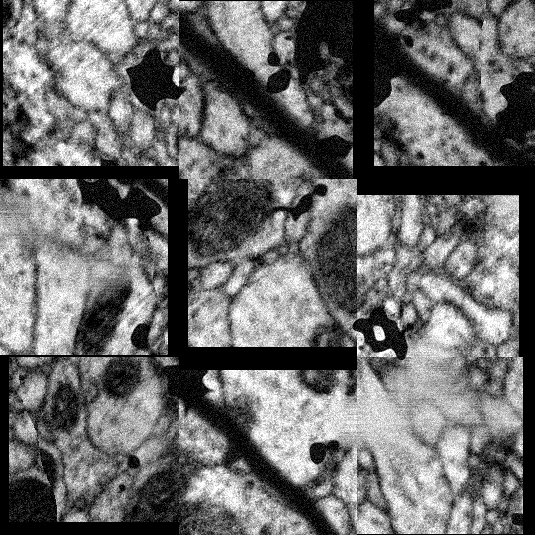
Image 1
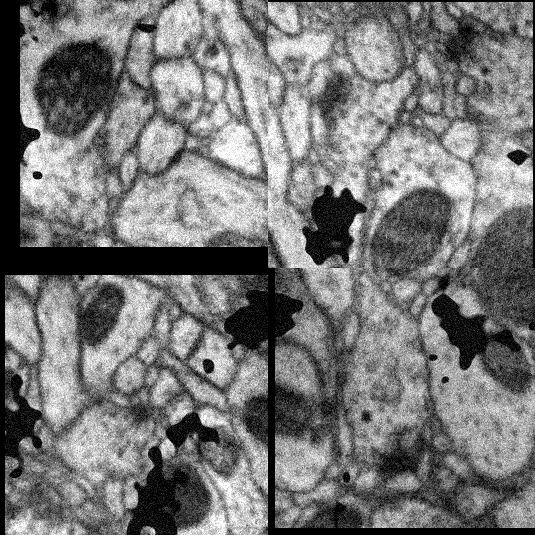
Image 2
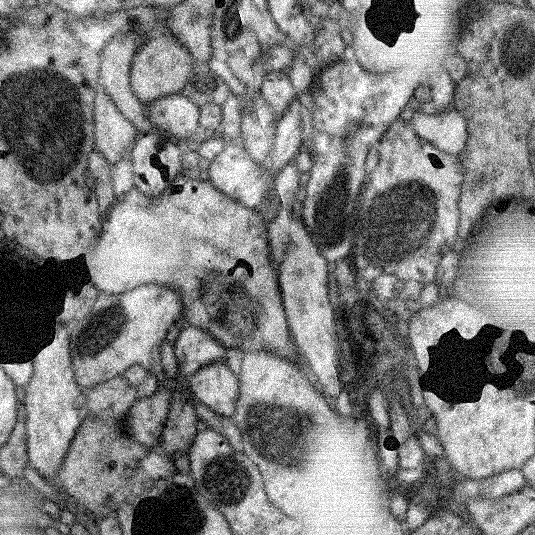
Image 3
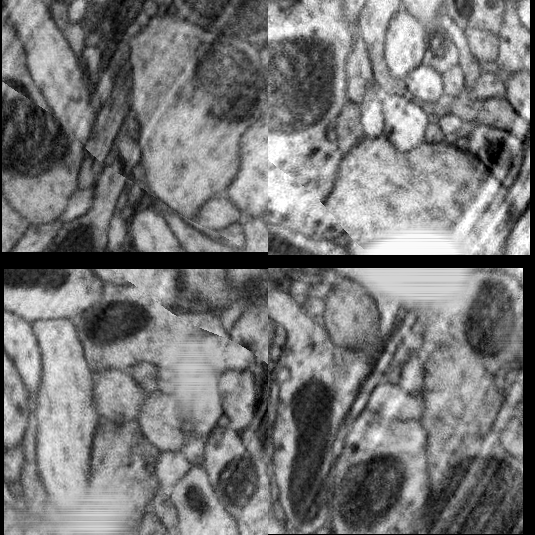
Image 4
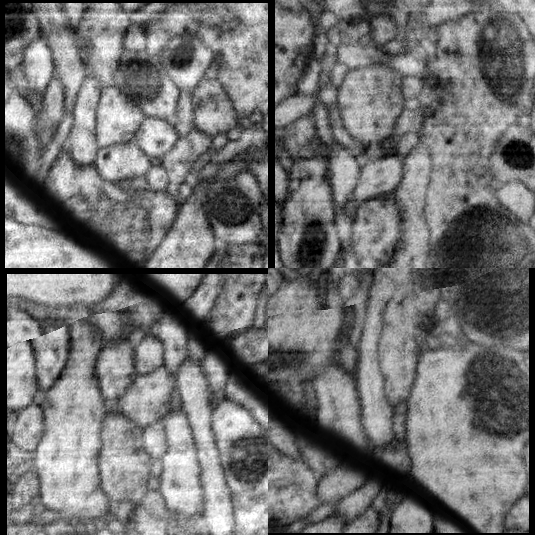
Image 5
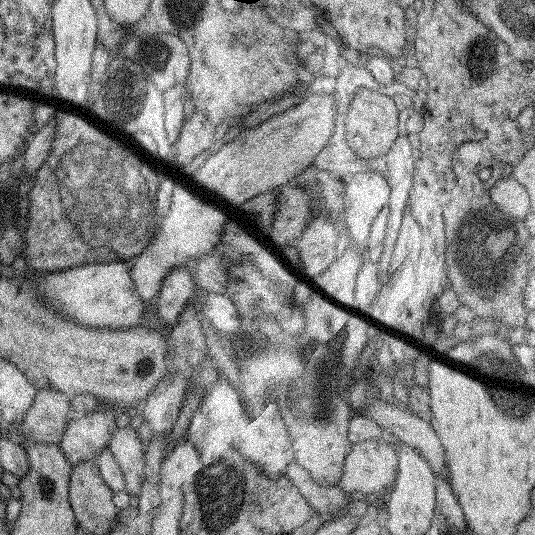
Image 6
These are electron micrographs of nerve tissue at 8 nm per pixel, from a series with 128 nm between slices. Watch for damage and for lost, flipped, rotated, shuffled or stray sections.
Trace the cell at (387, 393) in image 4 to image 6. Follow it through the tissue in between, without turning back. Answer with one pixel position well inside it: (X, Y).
(366, 195)

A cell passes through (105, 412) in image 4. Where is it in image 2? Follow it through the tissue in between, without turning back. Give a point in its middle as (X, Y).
(131, 376)

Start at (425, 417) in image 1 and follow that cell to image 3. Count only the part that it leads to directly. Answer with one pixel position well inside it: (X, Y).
(277, 87)

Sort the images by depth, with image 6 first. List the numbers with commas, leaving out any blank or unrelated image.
6, 5, 4, 3, 2, 1

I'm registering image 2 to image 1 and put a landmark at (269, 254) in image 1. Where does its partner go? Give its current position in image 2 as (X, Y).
(452, 268)

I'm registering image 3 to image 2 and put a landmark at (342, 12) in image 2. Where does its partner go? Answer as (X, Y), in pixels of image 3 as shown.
(346, 2)

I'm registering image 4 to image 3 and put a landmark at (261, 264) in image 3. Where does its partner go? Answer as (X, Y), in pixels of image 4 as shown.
(521, 233)

